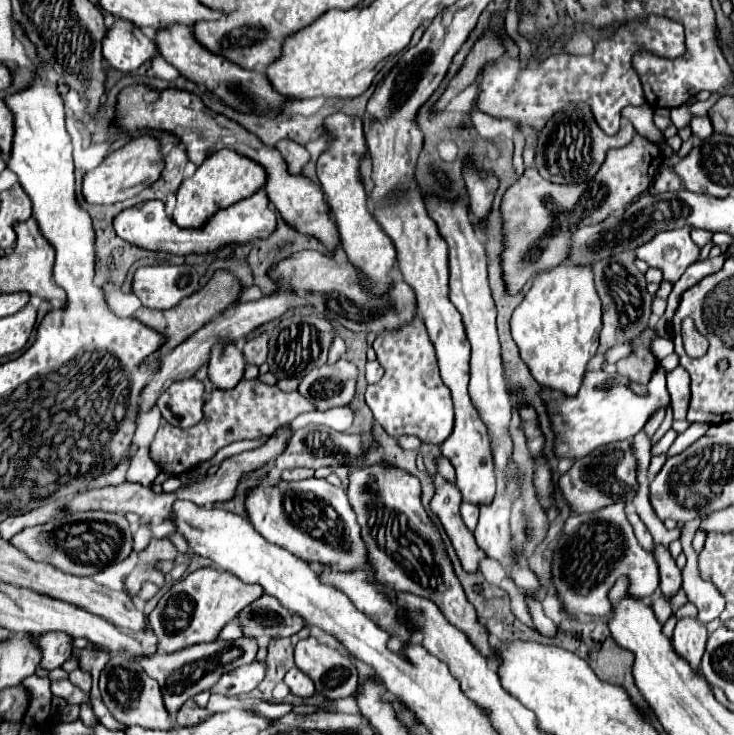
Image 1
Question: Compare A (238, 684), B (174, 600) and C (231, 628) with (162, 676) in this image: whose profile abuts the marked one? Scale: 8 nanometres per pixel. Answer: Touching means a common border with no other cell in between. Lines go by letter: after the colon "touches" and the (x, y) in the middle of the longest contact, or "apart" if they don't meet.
A: touches (230, 671)
B: touches (186, 647)
C: touches (229, 640)

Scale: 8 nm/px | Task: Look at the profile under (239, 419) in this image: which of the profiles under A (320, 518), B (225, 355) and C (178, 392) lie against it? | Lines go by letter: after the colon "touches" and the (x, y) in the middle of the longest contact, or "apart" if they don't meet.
A: apart
B: touches (231, 388)
C: touches (189, 426)

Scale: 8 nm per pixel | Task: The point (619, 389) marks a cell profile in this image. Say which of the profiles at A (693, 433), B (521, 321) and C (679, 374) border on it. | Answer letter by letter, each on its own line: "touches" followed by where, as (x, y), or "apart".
A: apart
B: touches (566, 393)
C: touches (666, 388)

